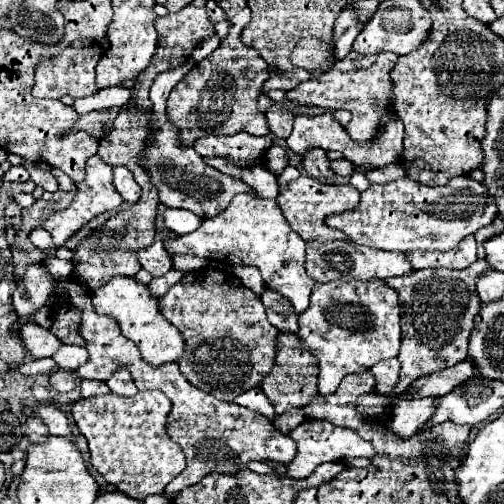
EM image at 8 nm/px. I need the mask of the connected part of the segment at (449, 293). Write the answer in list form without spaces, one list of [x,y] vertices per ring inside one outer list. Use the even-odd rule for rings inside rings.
[[[477,260],[465,270],[453,268],[425,268],[413,270],[407,276],[397,276],[385,280],[385,286],[397,290],[399,304],[407,310],[403,318],[403,338],[401,338],[401,374],[399,382],[393,388],[393,396],[405,392],[405,388],[415,380],[415,376],[423,376],[423,372],[437,372],[439,368],[455,366],[467,358],[467,340],[471,334],[473,318],[479,312],[479,296],[475,288],[475,280],[479,274],[487,272],[491,266],[487,260]]]

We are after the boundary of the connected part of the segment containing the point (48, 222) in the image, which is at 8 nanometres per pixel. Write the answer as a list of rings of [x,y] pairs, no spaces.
[[[97,154],[91,156],[87,160],[87,166],[85,166],[85,178],[81,182],[75,182],[75,198],[73,202],[69,204],[69,208],[65,210],[59,210],[59,212],[53,212],[49,218],[45,218],[41,222],[41,226],[53,236],[55,244],[61,246],[63,242],[69,240],[69,236],[73,232],[77,232],[79,226],[83,226],[85,222],[89,222],[93,216],[97,214],[103,214],[103,212],[111,212],[111,210],[117,210],[121,208],[123,204],[123,198],[119,194],[115,194],[115,188],[111,188],[111,166],[107,162],[103,162]]]

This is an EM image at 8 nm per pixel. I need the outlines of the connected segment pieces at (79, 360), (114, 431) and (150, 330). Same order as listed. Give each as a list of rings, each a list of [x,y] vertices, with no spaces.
[[[63,344],[51,358],[61,370],[71,370],[73,372],[77,366],[87,362],[87,350],[83,346],[65,346]]]
[[[147,390],[137,392],[131,398],[121,398],[115,394],[95,396],[95,400],[79,400],[73,404],[73,420],[81,434],[87,438],[89,452],[91,452],[91,464],[93,468],[119,492],[143,502],[149,494],[163,494],[165,486],[175,478],[179,472],[183,472],[183,450],[181,446],[171,440],[167,434],[167,414],[171,412],[171,402],[163,392],[159,390]]]
[[[117,276],[105,284],[105,288],[97,288],[91,294],[93,310],[101,316],[113,316],[121,324],[121,332],[125,338],[133,340],[139,348],[143,360],[151,366],[161,366],[167,362],[175,362],[183,354],[183,336],[179,336],[179,330],[169,324],[157,306],[157,300],[147,292],[147,286],[137,284],[133,278]]]

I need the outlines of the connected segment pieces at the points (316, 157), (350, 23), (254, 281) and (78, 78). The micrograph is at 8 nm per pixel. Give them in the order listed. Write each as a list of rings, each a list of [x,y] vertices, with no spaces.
[[[311,148],[307,150],[305,154],[299,154],[301,156],[301,164],[303,168],[307,170],[307,174],[315,180],[321,180],[321,182],[333,182],[335,180],[335,172],[329,170],[329,158],[327,158],[327,152],[321,150],[321,148]]]
[[[345,8],[341,12],[341,16],[335,20],[335,30],[333,30],[333,42],[335,42],[335,58],[341,60],[343,56],[347,56],[353,50],[353,42],[359,36],[363,24],[359,24],[355,20],[355,12],[353,8]]]
[[[233,264],[231,270],[233,270],[233,274],[235,274],[235,276],[237,276],[249,290],[253,290],[255,294],[261,294],[261,292],[263,292],[265,282],[263,282],[263,278],[261,278],[261,274],[259,274],[259,270],[257,270],[255,266]]]
[[[75,40],[69,44],[63,52],[59,52],[53,58],[45,58],[39,62],[35,70],[35,86],[33,96],[35,98],[55,98],[61,96],[73,96],[73,98],[85,98],[95,96],[99,92],[95,84],[95,66],[103,56],[103,48],[95,40]]]

